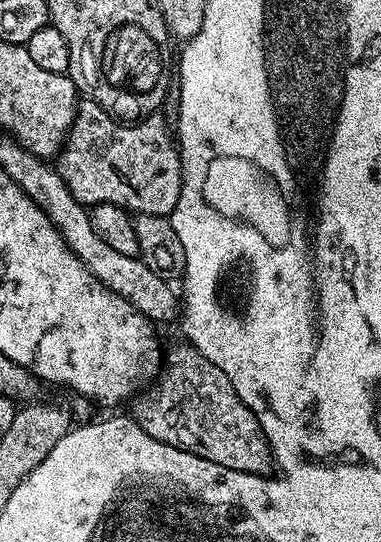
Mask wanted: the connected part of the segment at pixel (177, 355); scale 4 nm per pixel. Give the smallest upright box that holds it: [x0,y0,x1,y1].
[130,343,274,476]

